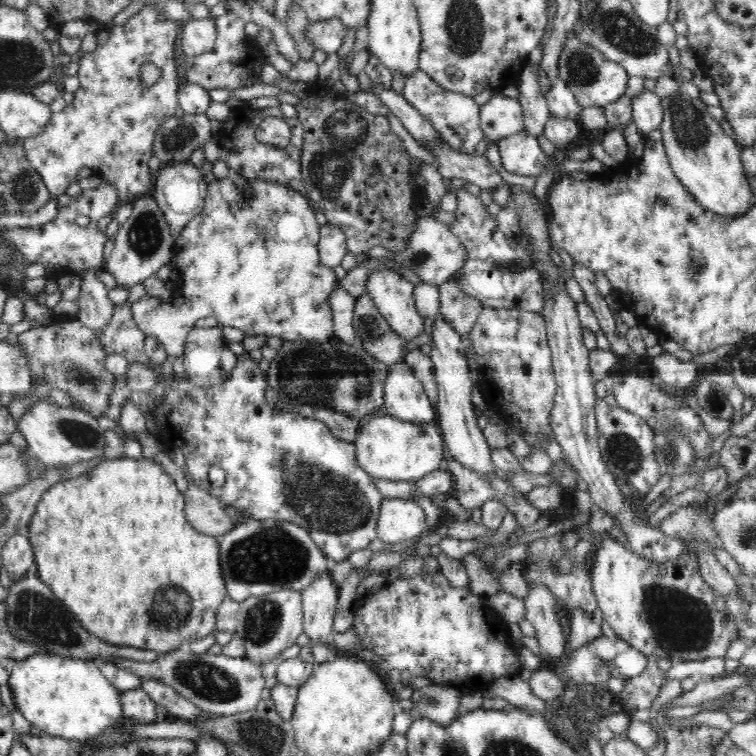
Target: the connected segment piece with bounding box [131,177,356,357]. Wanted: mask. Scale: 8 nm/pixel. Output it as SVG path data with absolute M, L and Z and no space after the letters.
M228 177L221 179L208 179L206 198L204 198L204 208L200 214L193 216L186 226L175 238L175 256L173 266L183 273L183 279L174 291L170 302L162 302L159 298L146 294L138 301L133 302L131 311L133 319L144 336L153 336L161 344L170 356L182 356L184 354L184 344L188 338L188 332L192 330L194 323L199 318L214 316L219 326L232 326L240 328L247 336L278 336L282 341L296 342L300 340L314 340L316 342L326 341L333 334L344 341L352 344L355 338L355 328L353 323L353 312L355 310L356 298L345 291L341 280L336 277L334 269L324 266L320 261L318 240L320 240L320 224L316 221L316 212L310 199L306 195L298 192L294 187L280 181L249 180L250 194L246 197L238 186Z

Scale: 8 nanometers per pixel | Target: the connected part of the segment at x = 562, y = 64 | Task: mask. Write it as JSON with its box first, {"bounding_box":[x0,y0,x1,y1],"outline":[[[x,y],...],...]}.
{"bounding_box":[558,30,629,108],"outline":[[[574,30],[572,33],[568,33],[567,37],[568,40],[564,44],[564,50],[562,50],[562,56],[560,56],[558,64],[558,78],[564,84],[567,84],[568,88],[571,88],[581,108],[588,108],[588,106],[603,107],[624,95],[629,77],[624,68],[616,62],[608,60],[596,48],[578,40]]]}

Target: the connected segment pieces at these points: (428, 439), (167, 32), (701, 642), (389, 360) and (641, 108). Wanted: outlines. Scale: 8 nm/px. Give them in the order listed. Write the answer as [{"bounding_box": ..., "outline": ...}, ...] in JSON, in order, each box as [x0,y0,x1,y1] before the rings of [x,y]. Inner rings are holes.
[{"bounding_box":[353,415,447,482],"outline":[[[390,415],[371,418],[361,429],[353,442],[356,461],[364,473],[372,479],[412,482],[445,467],[447,456],[442,432],[433,424],[398,420]]]},{"bounding_box":[22,7,181,202],"outline":[[[143,7],[122,26],[100,28],[96,37],[96,50],[84,53],[80,58],[77,77],[81,85],[80,90],[74,93],[72,103],[61,112],[53,112],[44,131],[37,136],[24,139],[22,145],[27,159],[40,173],[40,178],[53,197],[66,192],[68,186],[77,180],[76,174],[79,170],[90,168],[94,174],[118,191],[118,199],[121,202],[132,201],[154,189],[155,176],[148,169],[148,161],[152,158],[152,142],[158,128],[168,118],[180,114],[177,94],[181,81],[178,80],[174,58],[174,46],[180,38],[180,25],[166,18],[161,10]],[[147,63],[162,71],[162,76],[151,85],[144,85],[140,81],[139,71]]]},{"bounding_box":[591,534,739,663],"outline":[[[608,534],[598,545],[593,559],[591,579],[598,610],[613,628],[621,644],[631,646],[646,656],[669,658],[675,663],[726,657],[728,647],[738,639],[739,630],[727,612],[726,598],[704,580],[693,551],[684,551],[678,558],[666,562],[655,562],[629,550],[617,534]]]},{"bounding_box":[361,330,408,364],"outline":[[[390,330],[374,338],[372,342],[361,342],[362,349],[368,351],[374,359],[384,364],[398,364],[405,362],[406,350],[408,350],[408,341],[402,335]]]},{"bounding_box":[630,89,664,136],"outline":[[[648,89],[630,98],[632,101],[632,121],[638,127],[641,135],[646,136],[654,130],[660,129],[663,122],[664,110],[660,104],[660,97]]]}]

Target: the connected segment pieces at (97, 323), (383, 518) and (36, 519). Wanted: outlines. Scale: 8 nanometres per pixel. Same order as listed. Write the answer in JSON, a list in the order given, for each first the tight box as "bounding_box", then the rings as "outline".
[{"bounding_box":[76,271,115,336],"outline":[[[88,271],[81,279],[76,318],[99,336],[99,332],[111,321],[115,305],[110,301],[108,288],[102,283],[99,273]]]},{"bounding_box":[377,499,428,543],"outline":[[[385,499],[379,512],[377,538],[402,543],[428,532],[424,510],[411,499]]]},{"bounding_box":[27,457,228,654],"outline":[[[126,457],[103,460],[77,478],[57,483],[38,502],[36,512],[27,528],[30,531],[28,538],[34,551],[34,566],[37,567],[38,576],[51,588],[52,593],[56,594],[56,599],[62,600],[66,608],[76,614],[78,622],[96,638],[121,647],[134,647],[162,654],[182,646],[187,647],[192,644],[192,641],[214,633],[217,610],[228,597],[222,565],[220,565],[219,539],[197,532],[188,523],[185,516],[185,497],[178,491],[174,480],[158,465],[158,462]]]}]

